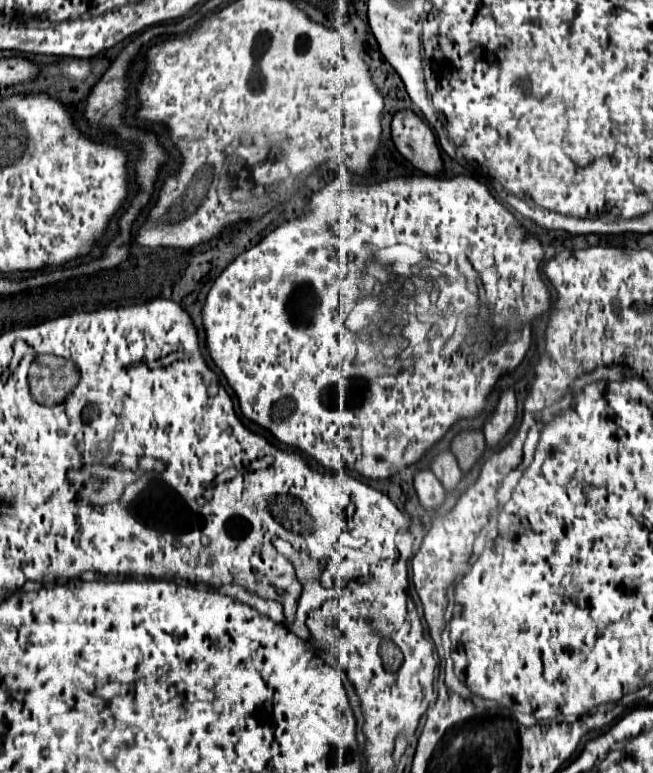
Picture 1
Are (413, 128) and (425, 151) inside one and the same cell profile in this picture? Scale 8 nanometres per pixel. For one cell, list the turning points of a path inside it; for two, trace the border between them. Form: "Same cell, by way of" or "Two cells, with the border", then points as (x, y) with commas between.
Same cell, by way of (419, 140)

